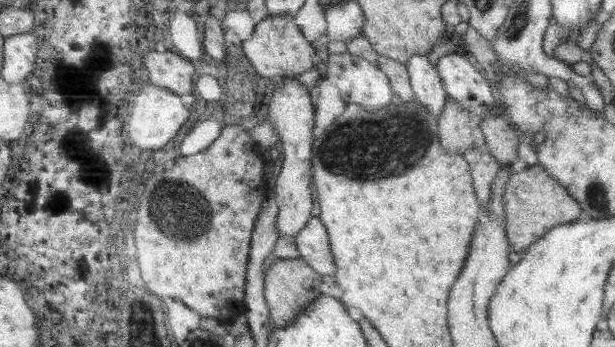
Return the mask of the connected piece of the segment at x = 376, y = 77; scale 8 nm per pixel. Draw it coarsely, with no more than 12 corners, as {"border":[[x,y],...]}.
{"border":[[348,51],[323,69],[342,101],[371,112],[397,99],[384,71]]}

